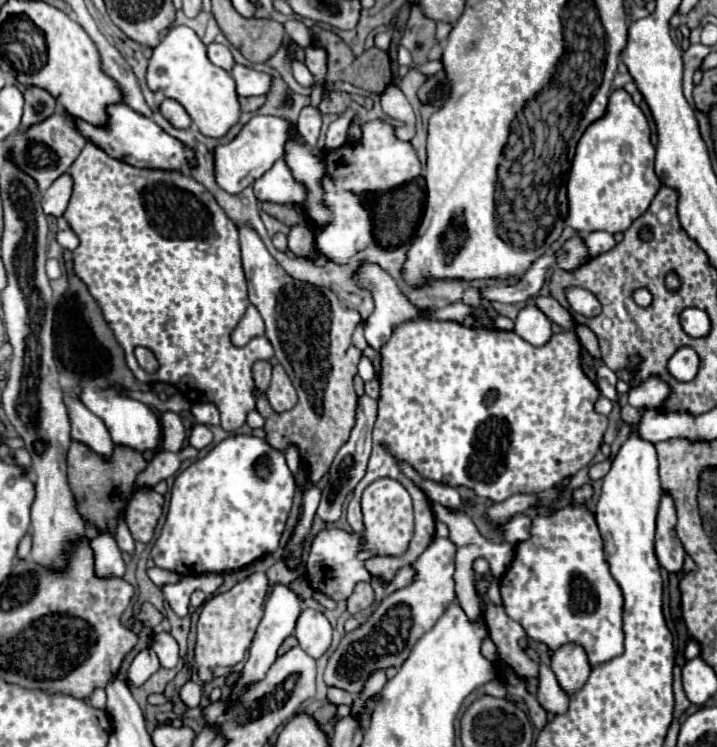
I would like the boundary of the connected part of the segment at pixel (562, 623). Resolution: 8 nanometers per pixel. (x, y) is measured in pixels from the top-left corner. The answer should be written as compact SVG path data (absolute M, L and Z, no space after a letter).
M584 484L584 486L580 486L580 488L576 488L576 490L572 492L568 506L554 510L550 516L534 516L534 518L532 518L530 538L528 538L528 540L522 540L522 542L518 542L518 544L514 546L512 564L508 566L506 574L500 578L500 596L502 596L502 606L504 606L504 610L506 610L506 614L508 614L512 620L516 620L518 624L522 624L522 628L526 630L526 634L528 634L536 644L542 642L542 644L546 644L548 650L552 652L552 650L556 650L558 646L566 644L566 642L576 642L576 644L580 644L580 646L586 650L588 662L590 662L592 666L596 666L596 664L608 662L608 660L612 660L614 656L620 656L620 654L624 652L624 634L622 634L622 604L624 604L624 602L622 602L620 586L618 586L618 584L614 582L614 578L610 576L608 562L606 562L604 552L602 552L602 538L600 538L600 532L598 532L594 514L592 514L592 510L588 508L590 502L592 502L592 496L594 496L592 486L590 486L590 484Z

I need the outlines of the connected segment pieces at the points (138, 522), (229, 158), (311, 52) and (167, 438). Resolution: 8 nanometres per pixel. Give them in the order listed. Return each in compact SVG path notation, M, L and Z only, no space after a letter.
M136 490L126 506L126 522L132 538L138 542L150 542L154 536L154 526L162 514L164 498L154 490Z
M254 116L242 126L234 140L214 148L214 178L222 190L228 194L240 194L244 188L252 186L258 176L262 176L278 158L284 154L286 132L292 124L276 116Z
M308 46L306 48L306 62L308 70L316 76L316 80L320 84L324 84L324 74L326 74L326 52L322 48L314 48L314 46Z
M167 411L160 415L162 425L163 449L178 452L186 438L186 430L180 422L180 416L176 412Z

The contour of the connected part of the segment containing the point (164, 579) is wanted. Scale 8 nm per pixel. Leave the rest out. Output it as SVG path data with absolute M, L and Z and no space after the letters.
M152 566L146 570L148 572L148 578L156 584L156 586L164 586L164 584L170 584L170 582L178 582L178 574L176 572L170 572L170 570L162 570L158 566Z

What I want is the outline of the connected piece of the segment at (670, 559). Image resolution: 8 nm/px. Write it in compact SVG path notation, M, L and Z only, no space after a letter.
M662 492L656 520L656 556L658 562L672 574L682 574L684 548L676 534L676 506L668 492Z

